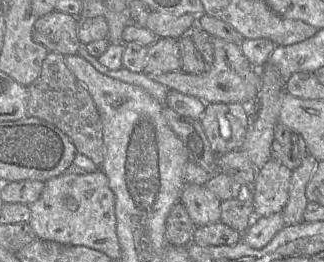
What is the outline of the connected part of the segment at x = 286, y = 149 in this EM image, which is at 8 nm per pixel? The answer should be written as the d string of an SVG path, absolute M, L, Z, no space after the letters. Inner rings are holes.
M278 122L274 129L271 159L280 162L291 171L294 171L301 165L307 154L307 146L303 137Z

